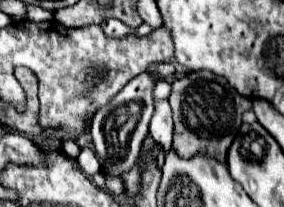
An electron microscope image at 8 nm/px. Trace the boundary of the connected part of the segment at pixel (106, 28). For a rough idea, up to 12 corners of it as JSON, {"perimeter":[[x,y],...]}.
{"perimeter":[[105,19],[101,27],[110,37],[122,37],[122,22]]}

